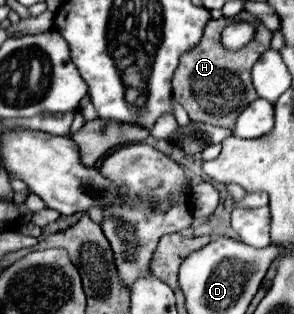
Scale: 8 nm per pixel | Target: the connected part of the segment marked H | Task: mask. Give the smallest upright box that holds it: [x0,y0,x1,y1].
[172,16,272,128]

